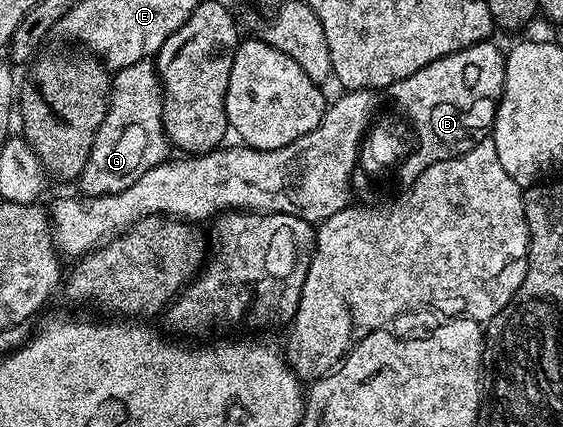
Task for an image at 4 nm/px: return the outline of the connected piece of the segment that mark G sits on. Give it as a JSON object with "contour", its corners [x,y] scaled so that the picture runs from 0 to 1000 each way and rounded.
{"contour":[[[274,141],[245,143],[202,173],[197,194],[197,239],[187,279],[172,307],[172,326],[165,326],[165,354],[149,386],[147,405],[137,417],[137,433],[147,440],[142,445],[156,461],[213,452],[236,438],[236,429],[243,429],[243,419],[250,419],[250,410],[258,410],[258,400],[291,384],[300,368],[297,349],[300,351],[300,333],[297,302],[290,295],[286,173]]]}

